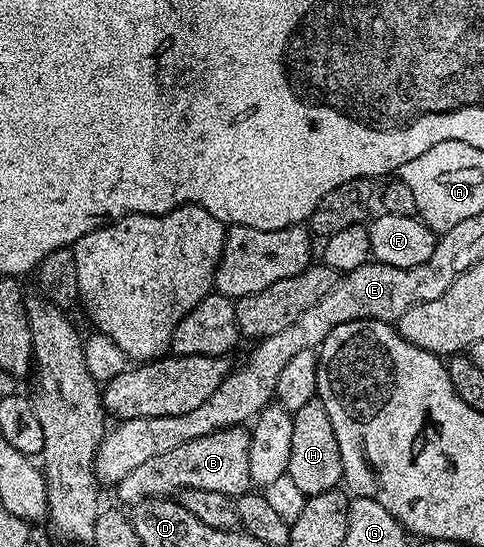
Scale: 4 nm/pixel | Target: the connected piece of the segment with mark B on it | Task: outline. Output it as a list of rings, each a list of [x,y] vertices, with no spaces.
[[[244,425],[228,426],[226,430],[216,430],[214,434],[199,436],[195,440],[187,440],[168,452],[159,452],[159,456],[151,456],[151,460],[139,464],[139,468],[127,472],[123,480],[116,483],[117,498],[121,502],[140,504],[146,500],[161,500],[166,496],[176,495],[189,489],[206,490],[207,492],[223,493],[236,496],[246,493],[251,486],[251,468],[249,467],[249,439],[250,431]]]

